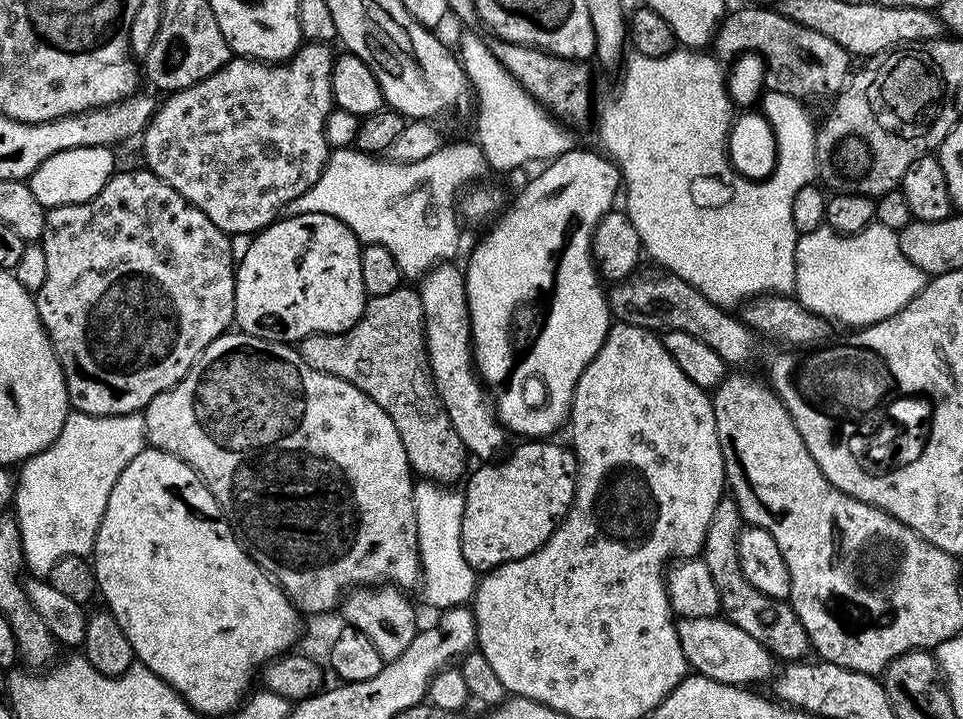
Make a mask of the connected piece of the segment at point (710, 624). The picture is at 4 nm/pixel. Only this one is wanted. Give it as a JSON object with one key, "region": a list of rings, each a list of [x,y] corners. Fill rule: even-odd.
{"region":[[[722,616],[681,619],[677,623],[677,632],[683,656],[687,658],[689,667],[701,676],[714,678],[723,684],[752,686],[752,683],[775,673],[773,653]]]}

